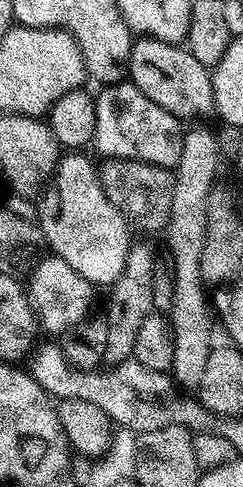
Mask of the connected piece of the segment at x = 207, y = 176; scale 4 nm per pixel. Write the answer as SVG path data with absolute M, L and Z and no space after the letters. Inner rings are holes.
M197 122L194 128L186 127L184 129L185 137L183 138L183 154L179 154L179 162L175 169L173 178L173 194L171 196L171 206L169 207L169 220L165 223L163 229L163 237L165 236L165 248L169 251L169 260L173 263L173 280L171 280L171 308L167 313L169 327L173 330L173 345L175 346L175 358L173 359L173 366L171 369L171 376L178 385L180 383L183 387L189 390L195 390L199 386L199 378L203 378L203 369L207 366L207 358L211 358L215 347L213 341L213 320L215 324L215 316L209 313L209 304L205 301L205 288L207 288L207 281L203 278L201 271L203 270L203 242L207 242L207 194L211 194L214 184L218 183L219 176L217 176L217 167L221 164L221 144L217 141L217 136L209 128L204 128L204 123Z

